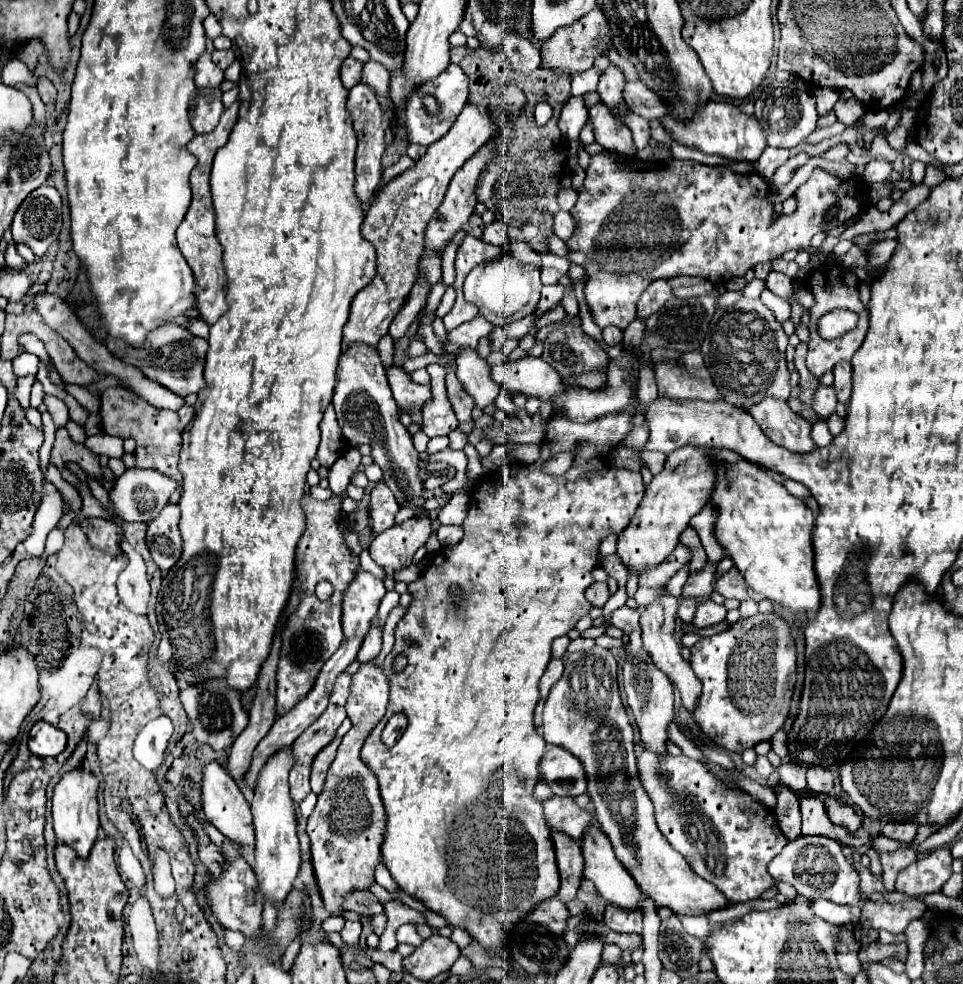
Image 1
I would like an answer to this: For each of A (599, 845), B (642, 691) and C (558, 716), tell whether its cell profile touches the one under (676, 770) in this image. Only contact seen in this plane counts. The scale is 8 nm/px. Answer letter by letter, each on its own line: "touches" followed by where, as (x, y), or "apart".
A: apart
B: touches (655, 754)
C: touches (672, 846)

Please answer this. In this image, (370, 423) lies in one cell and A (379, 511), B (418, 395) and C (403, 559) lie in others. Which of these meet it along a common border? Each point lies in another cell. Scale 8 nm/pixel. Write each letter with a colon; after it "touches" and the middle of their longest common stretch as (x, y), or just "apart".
A: touches (390, 490)
B: touches (391, 392)
C: touches (422, 515)

